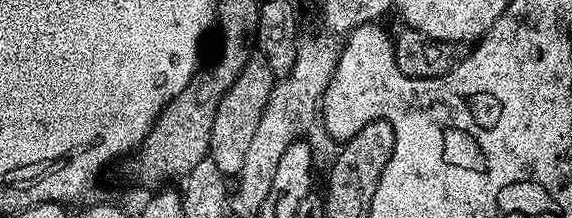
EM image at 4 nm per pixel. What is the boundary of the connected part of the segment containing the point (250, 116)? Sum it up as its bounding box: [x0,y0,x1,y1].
[209,59,275,175]

